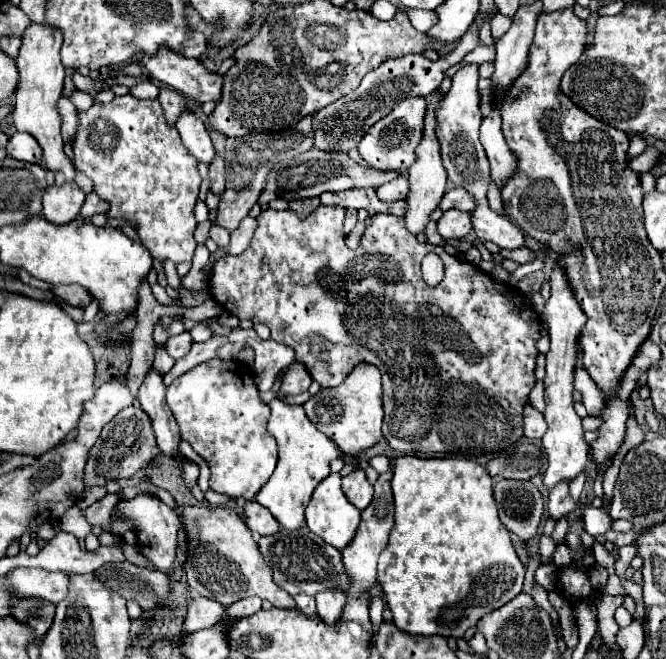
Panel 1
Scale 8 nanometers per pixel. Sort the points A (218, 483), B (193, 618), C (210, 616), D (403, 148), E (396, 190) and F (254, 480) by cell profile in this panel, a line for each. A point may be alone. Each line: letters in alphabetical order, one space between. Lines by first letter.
A F
B C
D
E

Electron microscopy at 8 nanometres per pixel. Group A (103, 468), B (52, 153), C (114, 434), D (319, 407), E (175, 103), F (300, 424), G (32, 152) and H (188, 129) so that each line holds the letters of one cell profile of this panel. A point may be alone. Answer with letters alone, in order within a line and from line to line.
A C
B
D
E
F
G
H

